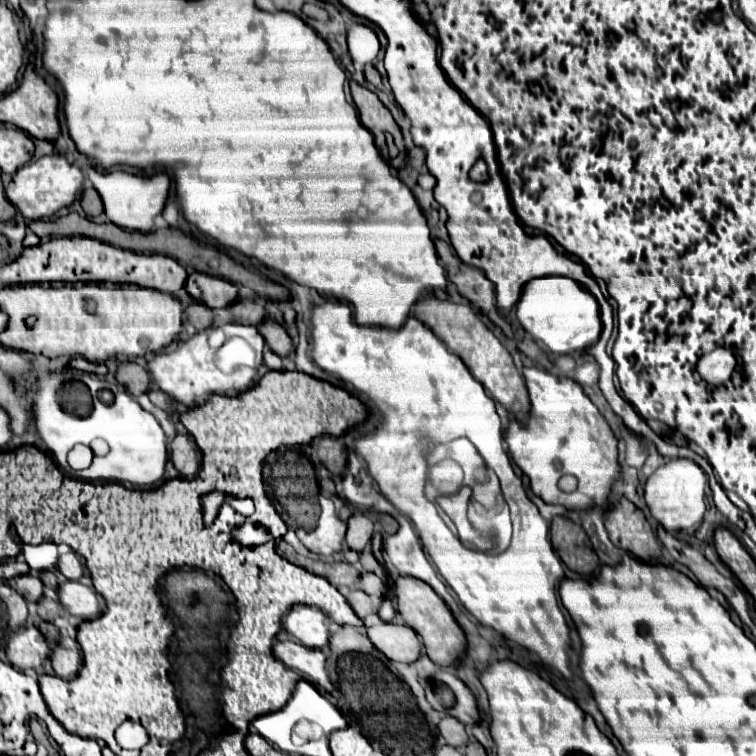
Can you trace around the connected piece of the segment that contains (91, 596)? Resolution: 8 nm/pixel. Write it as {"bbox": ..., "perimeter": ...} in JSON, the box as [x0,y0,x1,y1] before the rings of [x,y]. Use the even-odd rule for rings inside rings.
{"bbox":[59,581,101,621],"perimeter":[[[79,581],[61,583],[59,585],[59,601],[71,615],[75,615],[83,621],[95,619],[101,613],[97,593],[91,587],[85,587]]]}

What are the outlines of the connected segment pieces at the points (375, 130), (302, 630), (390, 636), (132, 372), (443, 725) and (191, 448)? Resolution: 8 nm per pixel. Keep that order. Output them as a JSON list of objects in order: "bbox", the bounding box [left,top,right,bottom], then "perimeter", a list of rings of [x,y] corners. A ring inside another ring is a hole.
[{"bbox":[351,81,407,171],"perimeter":[[[351,81],[351,95],[353,95],[353,101],[355,101],[355,105],[357,105],[361,123],[373,133],[375,143],[377,143],[381,155],[385,157],[385,161],[387,161],[389,165],[393,165],[397,171],[401,171],[401,169],[405,167],[407,147],[405,147],[403,133],[401,133],[399,125],[393,121],[389,109],[379,101],[379,97],[377,97],[375,93],[371,93],[369,89],[361,87],[361,85],[355,83],[355,81]],[[387,133],[393,137],[393,143],[395,143],[395,147],[399,149],[399,155],[397,155],[395,159],[389,157],[387,139],[385,139]]]},{"bbox":[285,605,331,647],"perimeter":[[[295,605],[285,617],[285,629],[299,643],[307,647],[325,647],[331,635],[329,625],[331,619],[321,609],[307,607],[307,605]],[[309,643],[321,643],[321,645],[309,645]]]},{"bbox":[367,623,421,663],"perimeter":[[[381,623],[367,629],[367,635],[375,647],[385,653],[391,661],[415,663],[421,655],[421,639],[407,625]]]},{"bbox":[117,363,151,397],"perimeter":[[[123,363],[117,371],[117,381],[133,395],[139,397],[151,387],[151,375],[137,363]]]},{"bbox":[438,715,467,747],"perimeter":[[[447,715],[445,719],[441,719],[438,724],[439,735],[442,736],[451,747],[459,747],[467,743],[467,731],[465,725],[461,721],[457,721],[455,717]]]},{"bbox":[171,435,201,479],"perimeter":[[[177,435],[171,443],[171,461],[173,461],[175,469],[187,479],[193,479],[201,467],[201,457],[199,457],[197,445],[183,435]]]}]

